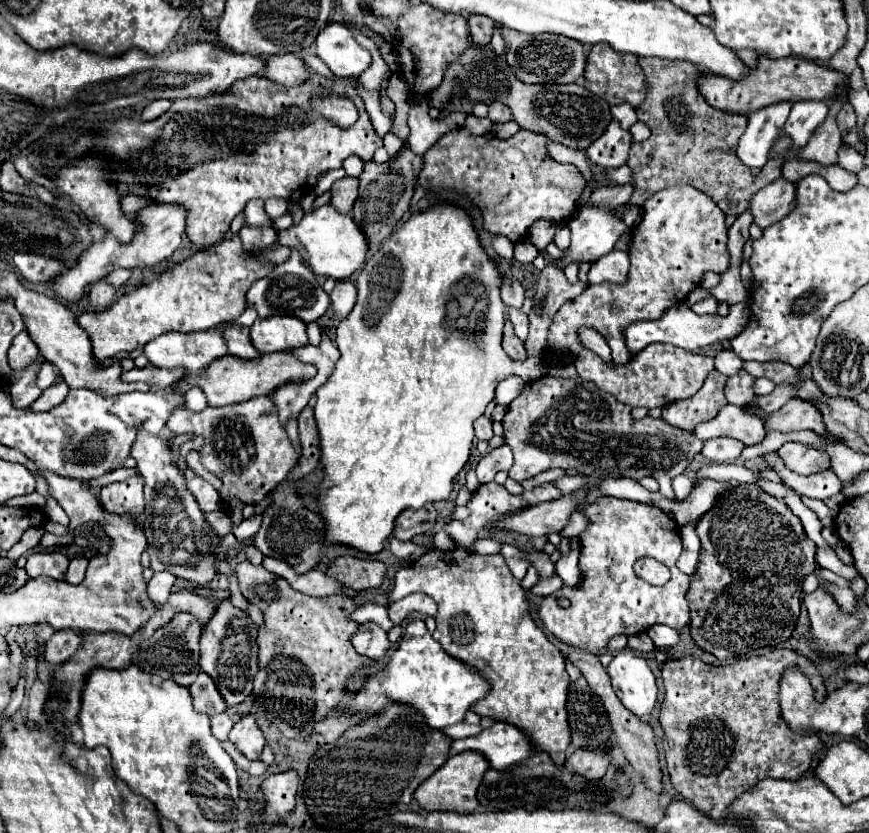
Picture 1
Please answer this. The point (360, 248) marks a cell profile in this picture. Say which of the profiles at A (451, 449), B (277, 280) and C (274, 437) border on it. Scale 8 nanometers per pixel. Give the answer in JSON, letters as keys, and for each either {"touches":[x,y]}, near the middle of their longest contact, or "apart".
{"A":{"touches":[364,263]},"B":{"touches":[306,264]},"C":"apart"}

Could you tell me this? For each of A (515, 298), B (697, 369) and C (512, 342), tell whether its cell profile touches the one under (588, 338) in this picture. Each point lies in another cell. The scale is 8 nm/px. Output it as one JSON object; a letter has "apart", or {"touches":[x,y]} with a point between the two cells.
{"A":"apart","B":{"touches":[600,357]},"C":"apart"}

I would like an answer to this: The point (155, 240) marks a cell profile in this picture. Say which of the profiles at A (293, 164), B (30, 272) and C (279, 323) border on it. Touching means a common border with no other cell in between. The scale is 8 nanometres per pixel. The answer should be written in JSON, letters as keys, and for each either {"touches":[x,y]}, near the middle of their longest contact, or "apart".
{"A":{"touches":[179,204]},"B":{"touches":[59,275]},"C":"apart"}

